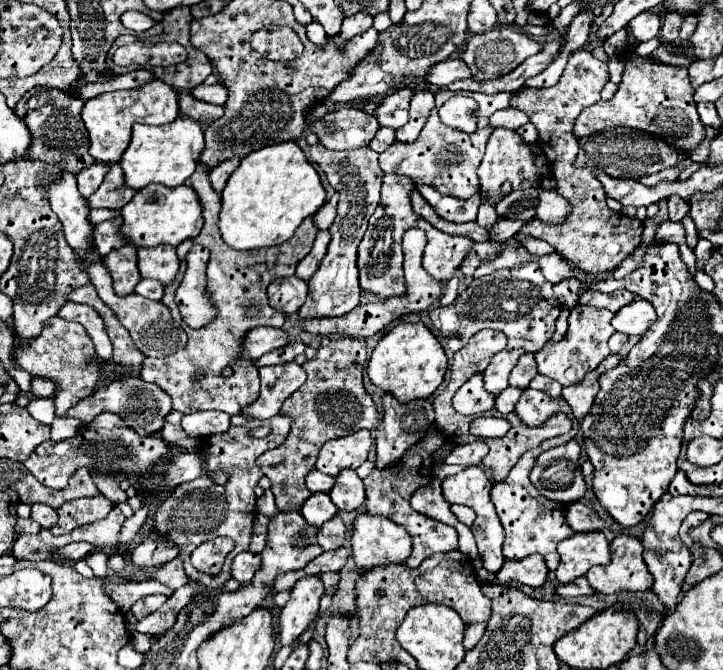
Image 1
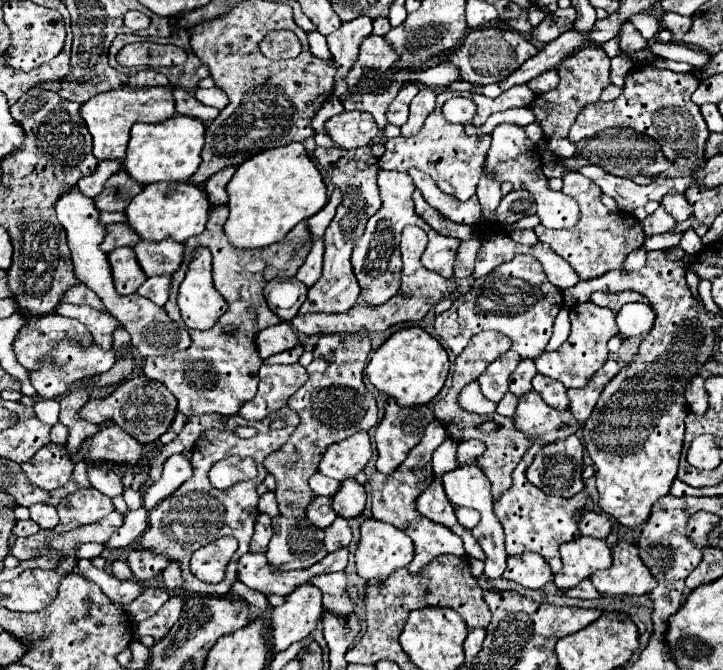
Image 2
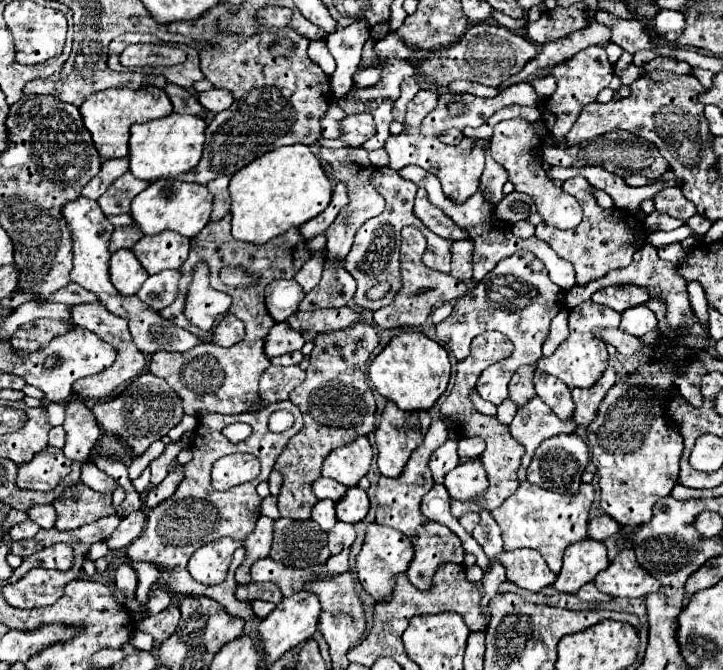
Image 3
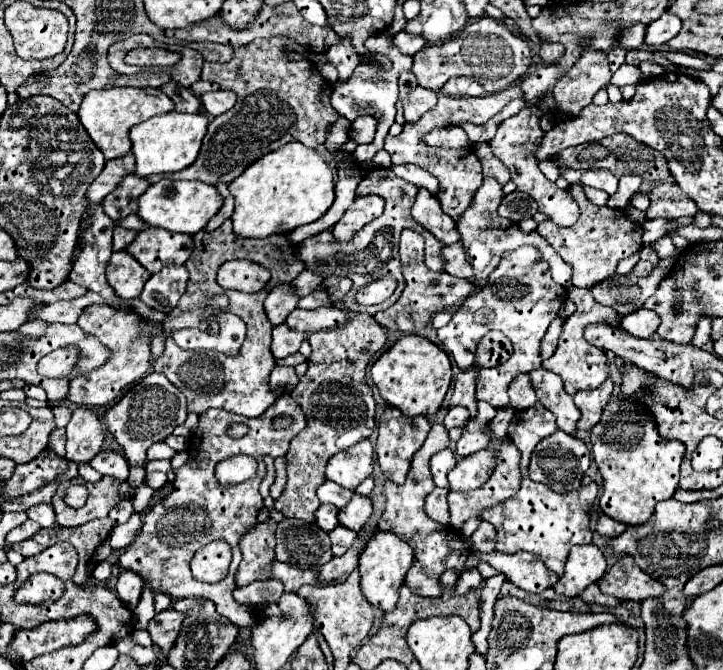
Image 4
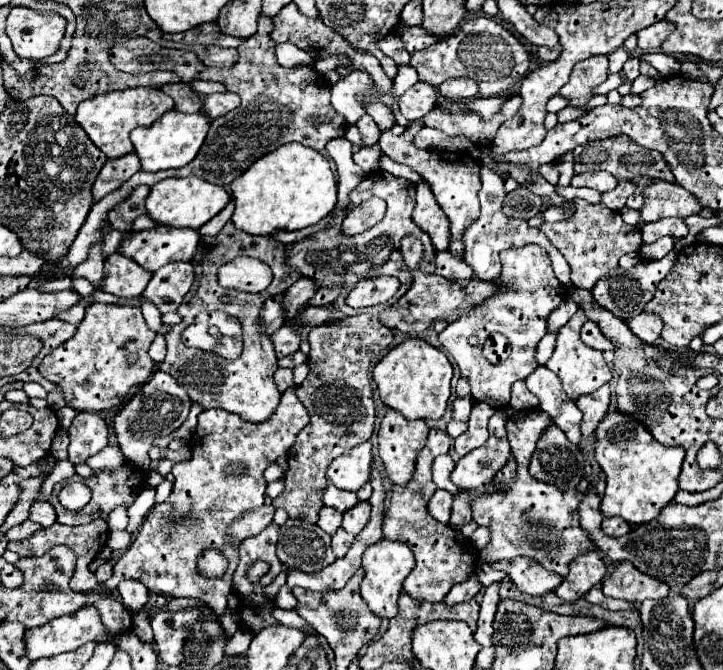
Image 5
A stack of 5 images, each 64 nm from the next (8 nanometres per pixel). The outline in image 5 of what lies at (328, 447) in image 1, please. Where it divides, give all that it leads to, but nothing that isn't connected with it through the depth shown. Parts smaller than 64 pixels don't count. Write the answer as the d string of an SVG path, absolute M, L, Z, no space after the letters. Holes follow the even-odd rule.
M356 448L336 458L326 476L336 488L358 492L370 480L370 464L372 454L368 454L364 448Z

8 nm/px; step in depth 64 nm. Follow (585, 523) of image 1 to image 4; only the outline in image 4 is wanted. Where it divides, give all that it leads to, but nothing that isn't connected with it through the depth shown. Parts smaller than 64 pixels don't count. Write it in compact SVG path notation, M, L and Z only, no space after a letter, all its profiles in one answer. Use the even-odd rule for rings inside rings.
M600 516L598 522L596 522L596 532L600 536L608 536L608 538L614 538L614 536L620 536L622 532L626 530L626 524L614 520L614 518L608 518L608 516Z

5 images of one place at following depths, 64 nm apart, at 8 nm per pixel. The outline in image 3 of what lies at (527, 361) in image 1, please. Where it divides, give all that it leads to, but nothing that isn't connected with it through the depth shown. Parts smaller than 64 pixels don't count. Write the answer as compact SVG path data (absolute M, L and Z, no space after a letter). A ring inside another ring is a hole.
M522 366L510 380L510 400L516 402L516 406L524 406L536 396L534 384L532 384L532 372L534 368Z

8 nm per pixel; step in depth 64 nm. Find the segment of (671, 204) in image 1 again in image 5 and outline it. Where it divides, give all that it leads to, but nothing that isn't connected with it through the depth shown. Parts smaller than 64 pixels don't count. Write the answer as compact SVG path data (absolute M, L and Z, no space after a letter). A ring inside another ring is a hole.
M652 180L642 190L642 196L644 196L644 204L640 208L640 216L642 216L642 222L646 224L658 222L670 216L686 218L702 210L698 198L692 192L664 180Z

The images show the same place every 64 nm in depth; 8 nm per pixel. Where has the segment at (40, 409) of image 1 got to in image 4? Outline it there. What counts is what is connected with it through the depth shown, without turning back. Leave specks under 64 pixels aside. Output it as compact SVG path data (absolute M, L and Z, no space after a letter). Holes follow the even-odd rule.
M72 404L68 406L58 406L54 408L54 418L56 418L56 428L66 428L66 424L70 422L70 416L72 416Z

